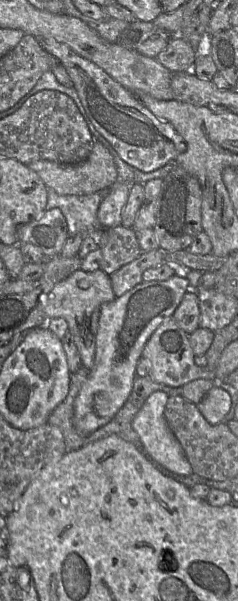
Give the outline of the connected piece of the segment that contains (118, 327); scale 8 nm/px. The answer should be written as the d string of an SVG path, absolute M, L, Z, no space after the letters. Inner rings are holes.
M182 271L164 281L142 281L113 301L101 306L96 335L95 360L88 377L84 382L74 404L73 424L81 435L89 435L110 422L128 400L136 376L136 365L142 356L142 351L158 326L168 317L172 317L181 303L189 286L188 279Z

